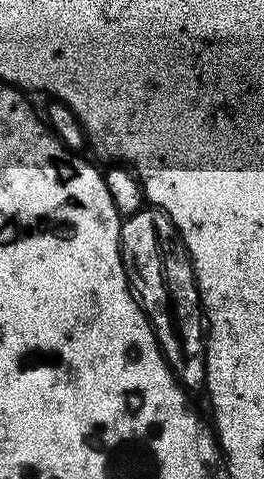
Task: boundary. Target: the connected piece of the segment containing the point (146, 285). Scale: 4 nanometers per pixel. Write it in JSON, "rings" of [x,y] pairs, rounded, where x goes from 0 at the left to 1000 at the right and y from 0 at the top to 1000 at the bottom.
{"rings":[[[538,434],[519,447],[489,447],[455,468],[455,532],[462,559],[477,568],[485,599],[538,643],[538,651],[576,678],[583,701],[606,720],[614,743],[636,756],[663,789],[682,789],[686,768],[708,762],[697,752],[697,727],[678,693],[655,672],[652,635],[636,622],[629,559],[617,557],[614,505],[614,447],[587,434]]]}

